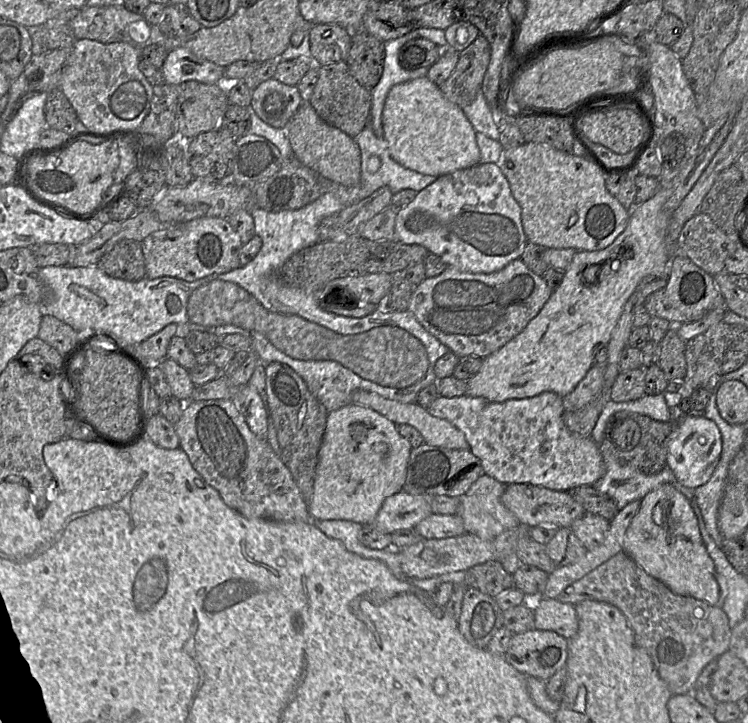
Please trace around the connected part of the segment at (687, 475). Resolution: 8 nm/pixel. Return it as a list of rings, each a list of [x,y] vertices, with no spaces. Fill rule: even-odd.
[[[684,415],[679,421],[672,422],[677,423],[669,437],[666,466],[672,470],[677,481],[681,485],[691,489],[696,489],[710,479],[720,460],[722,450],[722,438],[720,430],[712,420],[709,420],[704,416],[696,417]]]

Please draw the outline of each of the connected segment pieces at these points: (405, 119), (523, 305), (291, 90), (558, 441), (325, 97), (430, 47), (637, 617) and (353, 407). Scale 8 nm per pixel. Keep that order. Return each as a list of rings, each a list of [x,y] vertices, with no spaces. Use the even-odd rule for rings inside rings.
[[[427,76],[396,84],[389,90],[382,126],[391,157],[421,174],[442,176],[481,163],[476,130],[463,109],[449,101]]]
[[[520,258],[492,273],[471,273],[448,266],[438,276],[426,278],[414,286],[407,310],[415,315],[429,333],[446,345],[450,352],[457,356],[485,358],[518,335],[540,312],[552,291],[542,276],[530,270]]]
[[[272,77],[252,91],[250,107],[268,125],[284,128],[303,103],[298,87]]]
[[[546,391],[533,397],[499,403],[467,394],[452,398],[440,396],[426,410],[461,430],[470,451],[480,459],[484,474],[503,484],[527,483],[551,490],[568,491],[579,486],[592,486],[604,474],[604,462],[598,445],[591,436],[584,437],[567,428],[563,421],[563,397],[554,392]]]
[[[345,61],[318,65],[318,80],[309,103],[323,121],[351,137],[370,124],[371,90],[357,82]]]
[[[425,38],[409,40],[399,50],[399,64],[406,70],[430,67],[441,56],[442,49]]]
[[[625,552],[613,556],[568,586],[557,599],[572,605],[585,600],[594,600],[611,604],[620,609],[634,632],[636,643],[651,657],[658,675],[667,684],[672,695],[692,693],[703,668],[729,650],[731,629],[728,617],[722,608],[690,596],[675,594],[665,584],[647,574]]]
[[[351,403],[328,413],[318,452],[314,490],[308,502],[311,519],[349,520],[364,526],[371,524],[385,499],[402,490],[411,450],[410,442],[399,434],[397,425],[369,407]]]

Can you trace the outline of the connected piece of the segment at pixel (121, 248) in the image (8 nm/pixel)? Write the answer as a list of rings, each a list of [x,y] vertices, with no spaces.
[[[124,239],[110,247],[96,266],[108,276],[125,281],[139,281],[146,277],[141,242]]]

